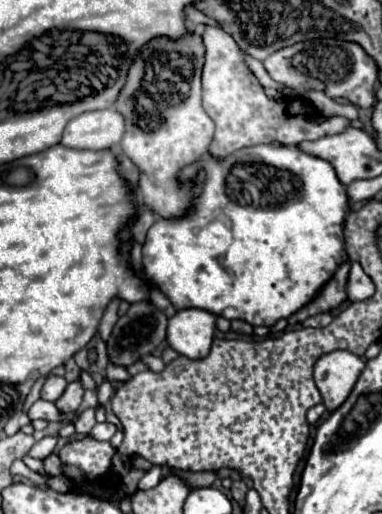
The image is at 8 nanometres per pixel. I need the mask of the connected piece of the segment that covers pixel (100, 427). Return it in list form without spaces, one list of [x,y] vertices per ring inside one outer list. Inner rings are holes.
[[[101,422],[101,424],[95,424],[95,428],[91,430],[91,436],[95,440],[111,440],[111,436],[117,432],[115,424],[109,424],[109,422]]]

